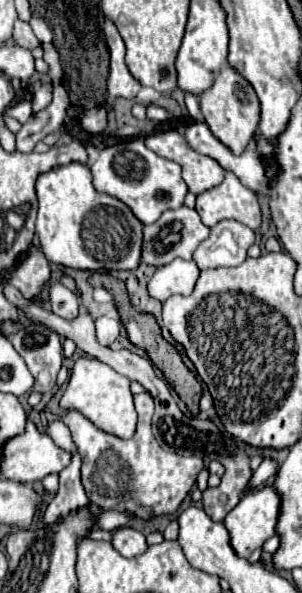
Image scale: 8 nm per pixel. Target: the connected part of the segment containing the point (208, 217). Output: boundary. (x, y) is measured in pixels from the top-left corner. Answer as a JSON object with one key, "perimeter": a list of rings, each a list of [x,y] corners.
{"perimeter":[[[231,171],[225,173],[221,185],[197,195],[195,209],[207,227],[213,227],[223,219],[235,219],[251,229],[261,225],[257,195],[245,187]]]}

